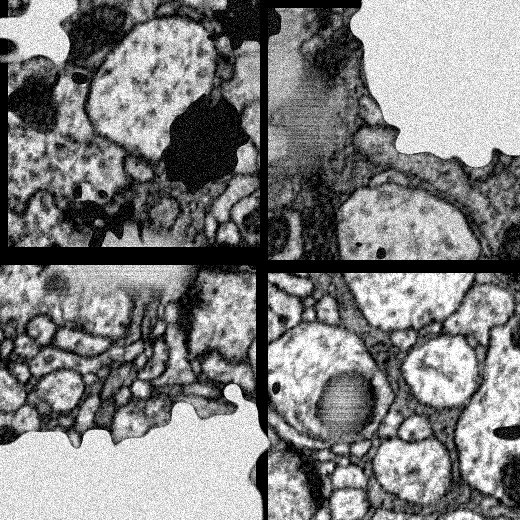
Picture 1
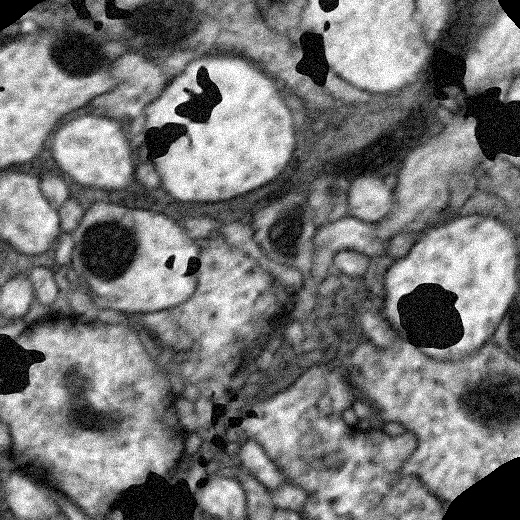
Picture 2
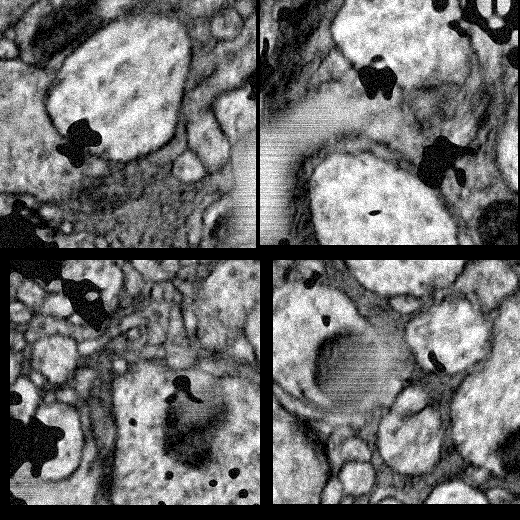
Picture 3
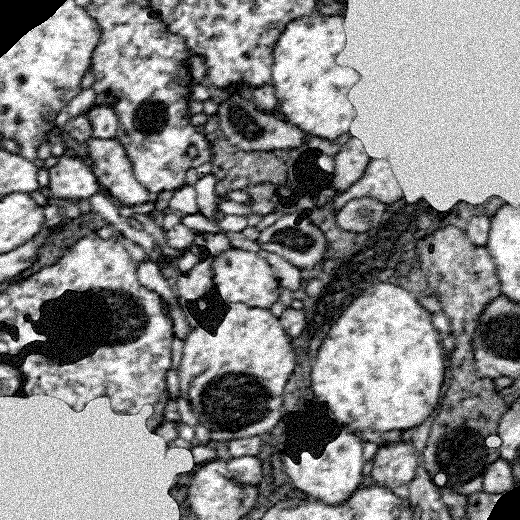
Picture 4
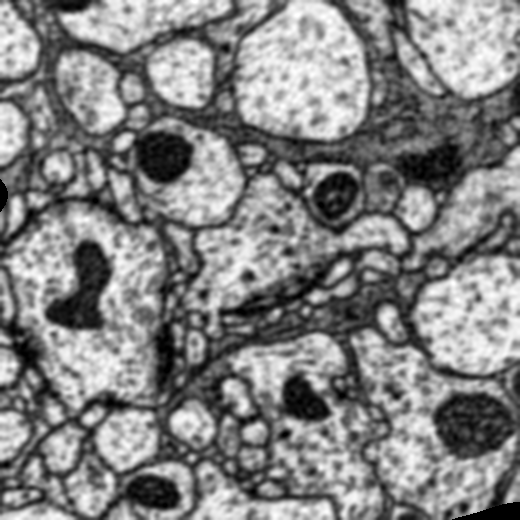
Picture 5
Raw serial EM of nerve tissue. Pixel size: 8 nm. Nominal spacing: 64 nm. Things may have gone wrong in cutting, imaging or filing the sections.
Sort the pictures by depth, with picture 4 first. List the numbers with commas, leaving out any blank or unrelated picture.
4, 3, 1, 2, 5

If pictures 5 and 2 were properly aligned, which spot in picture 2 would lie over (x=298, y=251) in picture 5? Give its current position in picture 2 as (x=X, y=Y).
(x=271, y=289)

